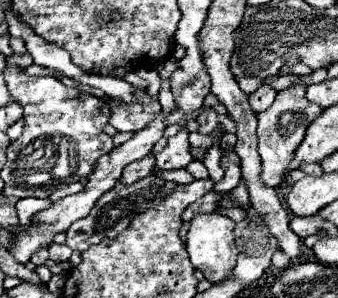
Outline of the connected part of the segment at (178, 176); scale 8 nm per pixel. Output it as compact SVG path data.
M184 168L178 170L168 170L168 171L155 169L153 170L153 172L156 172L156 174L160 174L160 176L164 178L164 180L172 180L180 185L187 185L195 181L193 176Z

